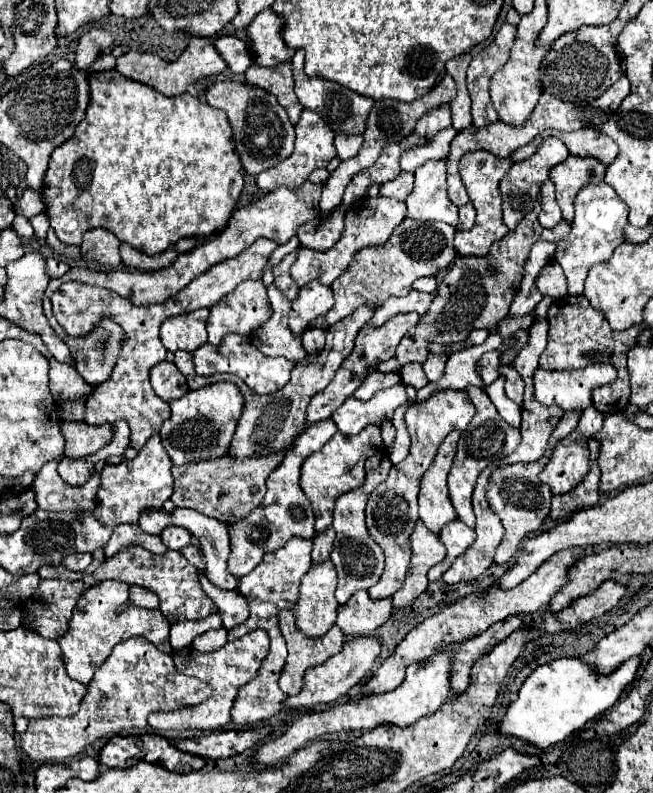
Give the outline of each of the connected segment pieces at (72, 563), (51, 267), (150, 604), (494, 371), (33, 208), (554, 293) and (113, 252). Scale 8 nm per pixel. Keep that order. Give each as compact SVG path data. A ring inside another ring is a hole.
M77 553L77 555L69 555L69 557L65 557L65 563L63 563L67 569L71 569L71 571L83 571L83 569L87 569L87 565L89 565L89 557L87 555L83 555L83 553Z
M55 257L47 259L47 273L49 273L49 277L61 277L63 269L69 269L69 265L63 263L61 259L55 259Z
M135 585L135 587L131 587L129 603L137 605L137 607L145 607L145 609L157 609L159 599L157 599L157 595L155 595L155 593L151 593L151 591L147 591L147 589L143 589L143 587L137 587L137 585Z
M503 349L489 351L489 353L485 353L485 355L479 359L479 363L477 363L477 373L479 373L479 377L483 379L485 385L493 383L493 381L501 375L501 371L499 371L499 369L501 369L501 363L499 363L501 353L503 353Z
M27 187L27 189L23 191L23 195L19 197L17 205L15 205L15 213L31 219L31 217L35 217L35 215L39 215L39 213L45 211L43 205L45 205L45 203L43 203L43 199L41 199L41 189L31 189L31 187Z
M551 261L549 265L545 265L545 269L537 279L537 289L543 295L549 295L553 299L563 299L567 295L565 273L561 271L561 265L557 265L557 261Z
M89 229L81 241L81 255L85 259L93 259L103 267L121 265L121 257L117 261L117 237L107 229Z

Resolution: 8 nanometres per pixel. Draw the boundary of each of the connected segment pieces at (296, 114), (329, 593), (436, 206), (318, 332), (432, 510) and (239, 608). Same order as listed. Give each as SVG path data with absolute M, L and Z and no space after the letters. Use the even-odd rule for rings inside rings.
M279 63L277 67L257 67L251 65L245 71L245 79L251 85L259 85L263 89L267 89L269 93L273 93L279 103L287 109L289 119L293 123L297 123L297 119L301 117L301 103L297 101L295 93L293 93L293 73L291 73L291 63Z
M313 563L311 569L301 579L301 595L295 605L297 627L309 635L325 635L327 629L335 623L337 615L337 571L333 563Z
M429 161L415 171L415 189L407 197L407 217L457 225L457 207L445 191L445 161Z
M309 329L303 335L303 347L309 355L321 353L325 347L325 331L323 329Z
M451 431L433 461L427 473L421 477L421 491L419 491L419 517L427 529L439 533L441 527L453 521L457 515L453 511L449 491L447 491L447 475L457 451L459 431Z
M199 569L199 583L203 587L203 591L215 601L219 615L221 615L221 627L223 629L233 629L237 625L241 625L247 617L249 617L249 605L245 601L245 597L239 591L227 591L227 589L219 589L215 587L203 569Z

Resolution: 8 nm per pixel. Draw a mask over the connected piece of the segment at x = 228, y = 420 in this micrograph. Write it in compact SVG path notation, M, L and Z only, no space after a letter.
M213 383L197 391L189 391L169 405L171 417L163 423L159 435L173 465L187 465L217 459L223 457L225 451L229 451L229 443L235 435L237 419L241 417L241 407L245 405L245 399L235 383Z

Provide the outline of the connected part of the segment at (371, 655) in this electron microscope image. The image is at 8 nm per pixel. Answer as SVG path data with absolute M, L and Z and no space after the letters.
M357 637L357 639L349 639L341 653L333 655L325 665L313 667L307 671L305 675L305 687L301 689L299 695L289 697L285 701L285 707L315 707L315 705L329 705L333 701L337 701L341 695L345 695L351 687L355 687L357 683L361 683L373 667L375 657L381 653L381 639L377 637Z

